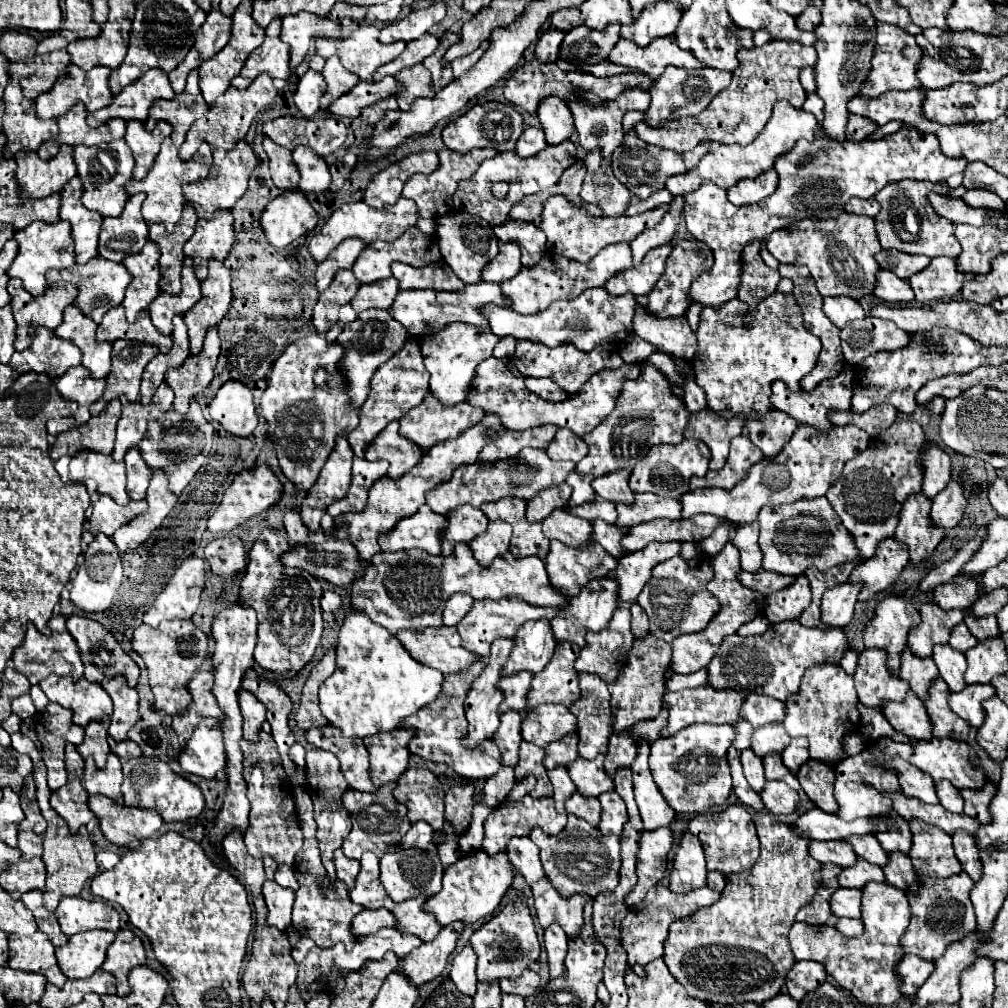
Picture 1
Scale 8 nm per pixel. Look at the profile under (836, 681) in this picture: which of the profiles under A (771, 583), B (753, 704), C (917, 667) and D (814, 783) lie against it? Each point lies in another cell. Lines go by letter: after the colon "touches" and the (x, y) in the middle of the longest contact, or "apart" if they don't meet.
A: apart
B: touches (785, 712)
C: apart
D: touches (821, 760)

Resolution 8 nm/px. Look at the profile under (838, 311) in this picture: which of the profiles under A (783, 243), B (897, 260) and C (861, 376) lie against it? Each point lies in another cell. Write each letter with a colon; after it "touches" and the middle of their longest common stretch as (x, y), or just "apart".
A: touches (842, 295)
B: apart
C: apart

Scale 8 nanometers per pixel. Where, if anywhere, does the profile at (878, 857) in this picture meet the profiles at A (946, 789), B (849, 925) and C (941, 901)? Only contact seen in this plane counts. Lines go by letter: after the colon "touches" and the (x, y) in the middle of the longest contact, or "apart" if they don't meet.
A: apart
B: apart
C: apart

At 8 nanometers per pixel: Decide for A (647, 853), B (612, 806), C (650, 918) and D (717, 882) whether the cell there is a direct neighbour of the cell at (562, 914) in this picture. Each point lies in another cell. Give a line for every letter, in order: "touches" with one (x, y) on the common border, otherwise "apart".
A: apart
B: apart
C: apart
D: apart

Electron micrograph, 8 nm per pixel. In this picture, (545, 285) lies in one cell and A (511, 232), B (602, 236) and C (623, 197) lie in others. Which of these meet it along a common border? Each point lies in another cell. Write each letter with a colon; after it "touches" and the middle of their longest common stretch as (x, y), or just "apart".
A: touches (536, 264)
B: touches (589, 259)
C: apart

